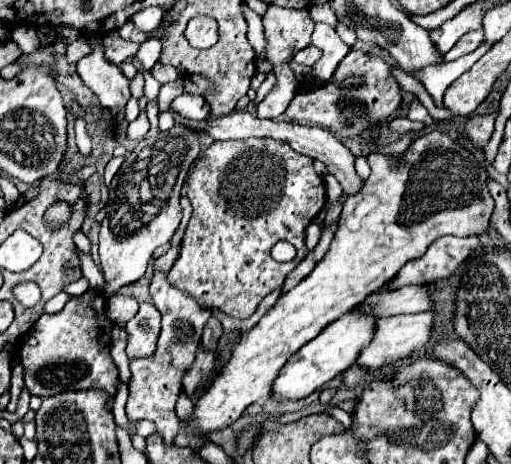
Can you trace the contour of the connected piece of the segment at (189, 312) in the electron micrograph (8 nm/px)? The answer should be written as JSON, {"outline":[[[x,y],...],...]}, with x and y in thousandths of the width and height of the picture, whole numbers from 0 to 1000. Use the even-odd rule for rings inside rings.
{"outline":[[[301,586],[292,619],[301,659],[317,672],[317,716],[309,728],[309,750],[301,767],[278,776],[254,776],[258,823],[254,853],[247,871],[247,892],[254,914],[254,933],[264,935],[264,914],[274,905],[297,905],[309,918],[309,935],[321,953],[337,953],[352,927],[352,905],[344,897],[344,862],[356,841],[356,806],[376,789],[395,707],[411,685],[411,668],[387,664],[387,655],[368,655],[372,638],[364,629],[335,616],[325,586]]]}

